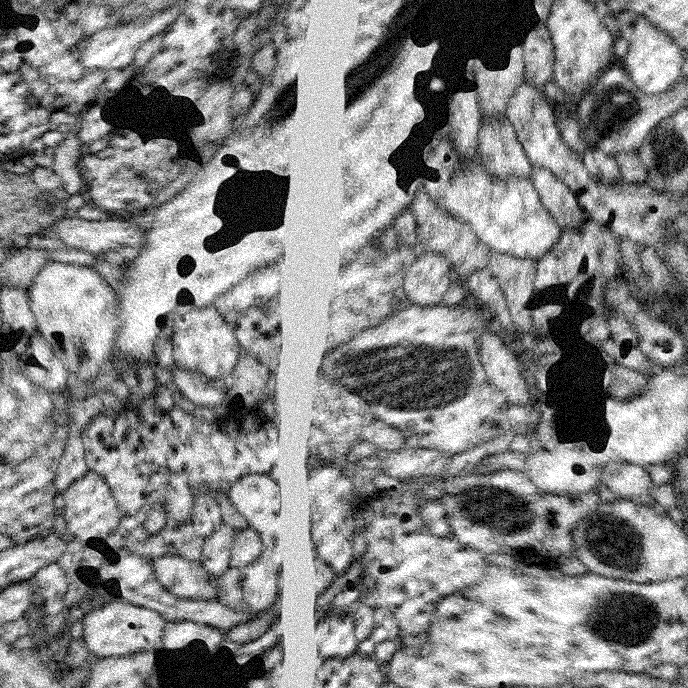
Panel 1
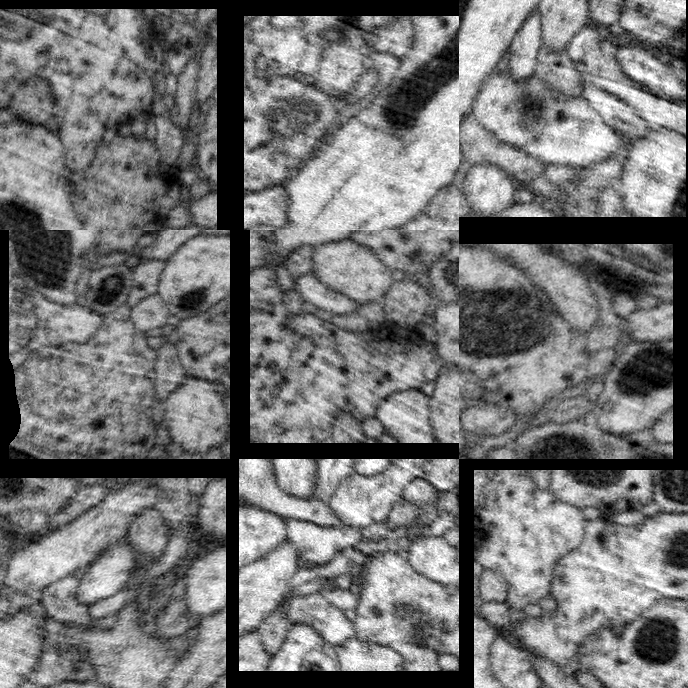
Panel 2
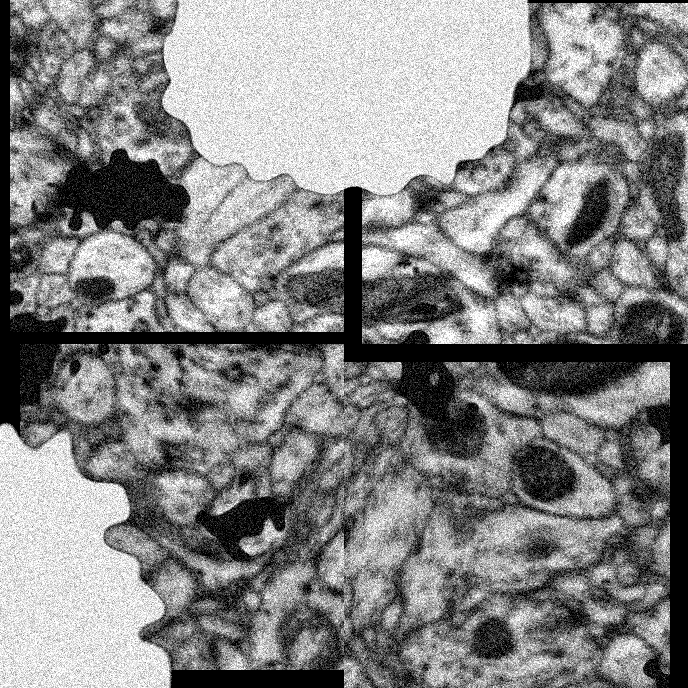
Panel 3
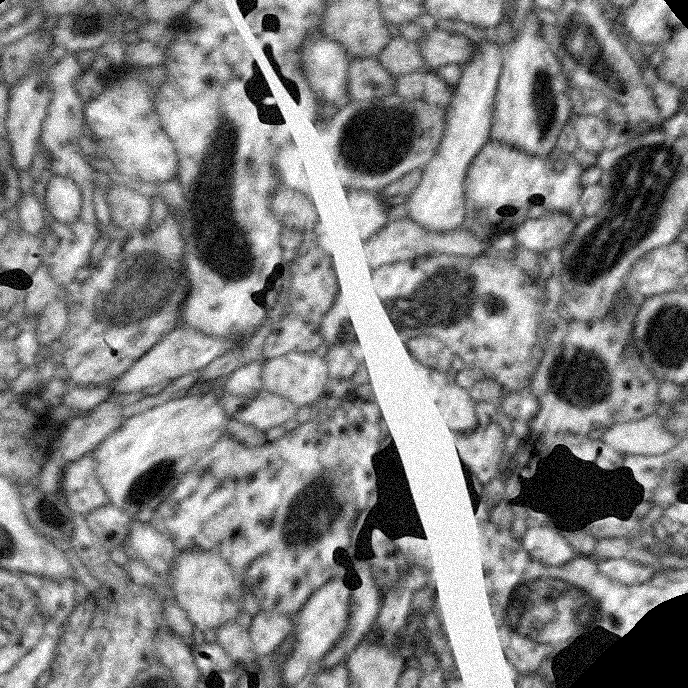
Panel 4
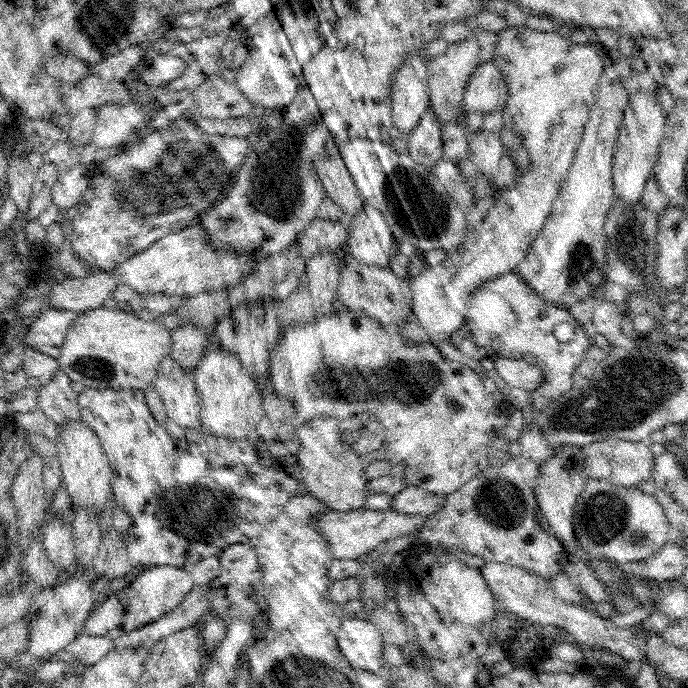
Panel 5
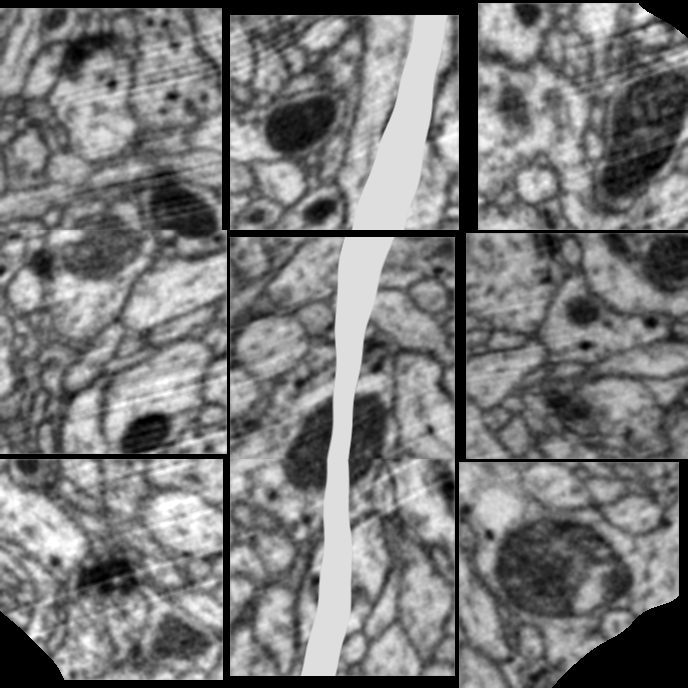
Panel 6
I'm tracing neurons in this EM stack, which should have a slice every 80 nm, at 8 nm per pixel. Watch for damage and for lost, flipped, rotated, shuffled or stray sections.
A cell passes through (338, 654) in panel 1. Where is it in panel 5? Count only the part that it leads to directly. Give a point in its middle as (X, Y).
(361, 641)

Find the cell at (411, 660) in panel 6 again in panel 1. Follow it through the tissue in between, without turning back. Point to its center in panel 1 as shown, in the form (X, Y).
(117, 629)

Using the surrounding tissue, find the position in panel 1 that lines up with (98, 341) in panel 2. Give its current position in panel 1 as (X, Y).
(0, 396)

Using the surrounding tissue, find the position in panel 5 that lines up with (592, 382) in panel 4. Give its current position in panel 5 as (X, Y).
(510, 511)

